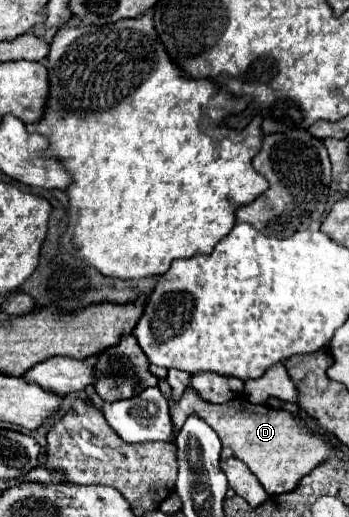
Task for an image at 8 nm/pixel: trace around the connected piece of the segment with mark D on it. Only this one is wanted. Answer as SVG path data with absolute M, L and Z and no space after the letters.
M165 379L159 381L159 387L167 395L173 425L177 429L183 427L187 415L197 413L215 429L221 443L225 447L229 445L233 449L233 455L241 459L251 469L251 473L257 475L269 495L291 493L299 485L299 481L329 455L329 445L323 439L303 431L289 411L275 411L265 405L253 405L251 401L247 401L247 397L235 397L223 405L213 405L195 397L191 389L187 389L179 401L173 401L171 387Z

